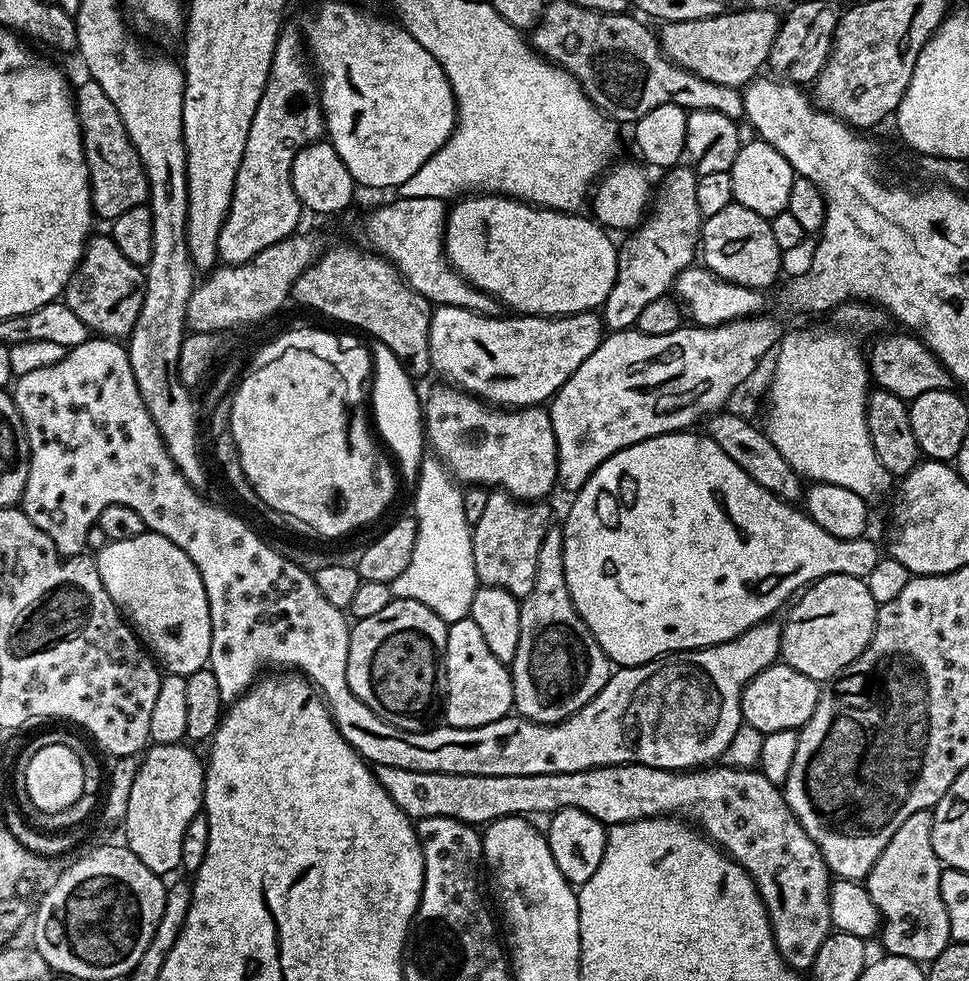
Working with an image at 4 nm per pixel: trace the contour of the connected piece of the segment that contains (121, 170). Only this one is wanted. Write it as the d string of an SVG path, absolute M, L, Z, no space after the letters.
M91 78L85 79L85 84L75 89L74 103L84 143L84 160L88 164L92 211L99 219L101 216L105 222L111 222L118 218L118 214L126 214L126 210L134 210L134 206L147 201L148 179L126 134L126 126L122 126L122 118L118 118L118 110L114 110L114 102L106 98L102 86Z

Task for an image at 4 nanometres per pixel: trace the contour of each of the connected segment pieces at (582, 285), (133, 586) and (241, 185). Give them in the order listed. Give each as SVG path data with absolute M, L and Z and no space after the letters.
M468 194L447 209L444 254L463 280L481 288L513 313L569 316L590 312L603 306L610 294L610 286L614 286L617 245L614 240L612 244L608 237L611 235L595 219L585 216L538 208L535 204L515 200L513 196Z
M146 530L138 538L126 538L126 542L110 540L103 550L95 553L94 559L98 578L102 578L102 586L106 586L106 594L110 594L124 619L134 625L136 635L150 645L155 659L165 669L168 667L171 675L189 676L207 665L212 631L206 590L194 562L190 562L190 558L186 558L186 554L182 554L182 550L178 550L170 538Z
M284 26L280 29L272 59L272 69L266 86L262 90L258 110L254 110L254 118L250 122L250 138L246 138L242 166L238 166L238 178L234 182L234 194L230 202L228 217L222 226L222 234L218 234L218 257L224 264L246 262L254 258L254 254L266 250L266 246L274 246L274 242L282 242L299 229L296 227L300 224L302 205L294 194L292 163L299 148L306 147L309 142L319 141L326 132L324 109L320 107L318 80L313 69L306 63L306 44L301 39L301 29L299 32L296 28L288 27Z

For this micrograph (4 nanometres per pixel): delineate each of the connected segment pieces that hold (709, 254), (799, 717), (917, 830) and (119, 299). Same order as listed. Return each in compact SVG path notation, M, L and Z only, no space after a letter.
M734 202L726 206L726 210L718 210L718 214L703 221L703 267L726 282L757 290L768 290L780 276L780 259L782 253L774 238L769 217L754 214L754 210L746 210L746 206Z
M787 662L772 664L752 677L751 682L744 687L740 699L743 723L762 734L778 730L799 730L806 722L810 722L810 714L814 714L814 706L818 706L821 687L821 681L802 674Z
M931 811L910 814L898 830L894 830L894 838L886 842L886 850L878 854L878 862L870 870L866 878L866 887L874 906L878 906L882 927L878 940L884 943L883 951L889 956L901 956L917 962L931 962L938 958L952 940L950 934L950 917L946 915L946 906L942 903L942 890L938 890L938 878L942 865L938 854L934 854L932 841Z
M93 235L84 247L82 258L68 279L62 297L64 304L86 322L89 333L100 338L127 338L134 330L144 297L144 273L141 265L130 262L111 235Z

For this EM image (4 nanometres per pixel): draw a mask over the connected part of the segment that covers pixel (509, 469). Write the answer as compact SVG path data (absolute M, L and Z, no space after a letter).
M440 386L423 401L423 423L427 443L453 477L464 486L495 486L509 492L518 500L540 502L551 488L557 487L558 446L554 438L554 426L550 422L548 408L533 406L505 410L484 403L483 400L468 395L455 386Z

